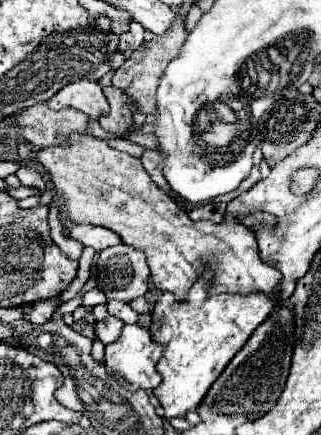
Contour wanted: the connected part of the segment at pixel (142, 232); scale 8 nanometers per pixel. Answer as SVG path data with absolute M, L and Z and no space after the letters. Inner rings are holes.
M70 134L68 142L72 144L46 146L32 152L32 160L42 164L50 174L50 182L60 202L60 210L62 206L68 210L68 220L72 224L94 224L94 226L108 228L116 232L124 244L144 252L152 272L152 282L156 284L158 290L172 292L178 300L186 300L188 290L192 288L194 280L200 276L204 266L210 266L216 272L214 286L210 288L210 292L218 292L218 294L220 292L234 292L234 294L266 292L268 294L270 288L274 288L280 282L280 272L260 260L254 232L244 224L238 224L236 220L228 220L228 222L224 220L220 224L192 222L188 218L188 212L182 210L180 204L172 200L172 196L162 192L152 182L152 178L142 168L138 158L110 148L106 140L94 138L90 134Z

